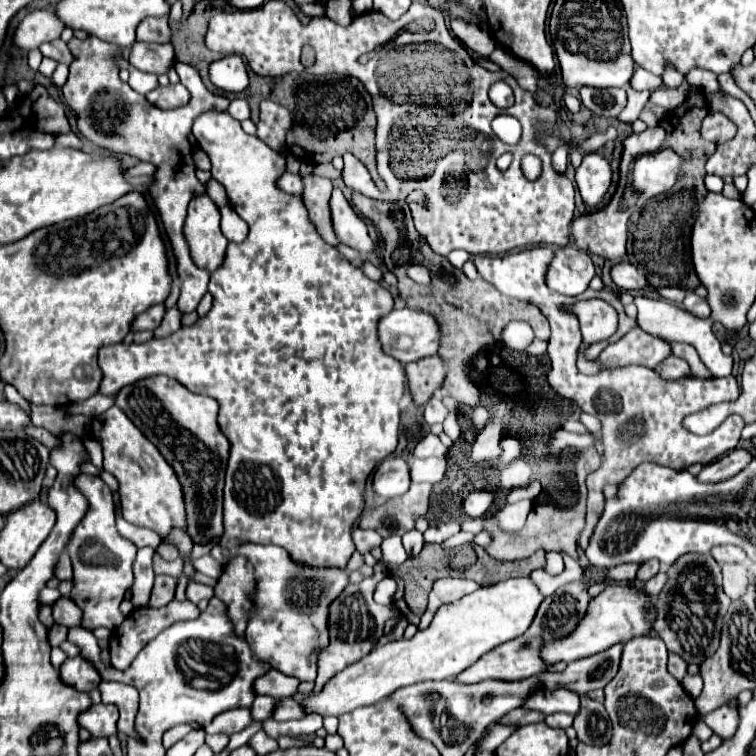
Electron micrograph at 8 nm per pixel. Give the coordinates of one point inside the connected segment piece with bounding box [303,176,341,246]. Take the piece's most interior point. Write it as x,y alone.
316,194

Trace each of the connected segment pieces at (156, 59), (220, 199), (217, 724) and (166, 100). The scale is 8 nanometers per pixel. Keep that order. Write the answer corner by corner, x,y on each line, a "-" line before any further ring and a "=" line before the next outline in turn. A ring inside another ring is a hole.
135,42
129,52
129,62
141,72
167,74
175,66
175,54
171,44
143,44
=
213,178
207,182
207,196
209,196
219,208
223,208
223,206
228,204
228,198
224,187
221,186
217,180
213,180
=
233,708
233,710
227,710
227,712
215,716
213,722
207,724
203,730
205,730
205,734
231,736
231,734
241,732
243,728
247,728
251,722
253,722
251,710
247,710
247,708
=
169,84
165,88
151,90
147,100
159,108
179,108
189,102
189,92
183,84

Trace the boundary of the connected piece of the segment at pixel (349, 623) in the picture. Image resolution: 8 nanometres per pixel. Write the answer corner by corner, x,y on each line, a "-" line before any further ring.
377,564
373,568
373,576
365,578
359,584
347,584
345,590
333,600
333,606
329,606
329,646
325,650
321,650
319,658
317,658
317,666
319,666
319,676
315,680
314,689
310,695
317,694
325,682
329,678
333,678
333,674
341,672
343,668
347,668
353,662
359,662
365,654
369,654
377,642
377,638
383,636
383,626
385,620
393,618
397,614
397,608
393,606
379,606
373,600
373,592
379,584
381,578
385,578
385,566

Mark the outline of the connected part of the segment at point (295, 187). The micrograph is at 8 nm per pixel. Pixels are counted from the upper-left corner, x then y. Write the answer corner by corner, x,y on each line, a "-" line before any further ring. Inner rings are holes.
285,172
281,178
279,178
279,188
281,190
285,190
285,192
289,192
289,194
301,194
301,190
303,190
303,182
301,182
301,176
299,174
291,174
291,172
-
281,180
283,180
283,184
285,184
285,188
281,186

